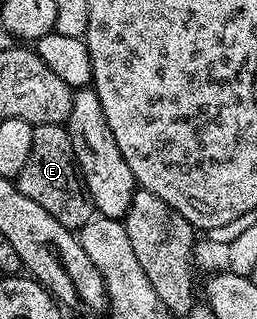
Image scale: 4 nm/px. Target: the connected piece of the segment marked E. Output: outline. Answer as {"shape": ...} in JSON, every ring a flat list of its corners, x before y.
{"shape":[[65,124,34,126,32,151,28,151,28,163,24,163,24,171,20,171,16,184,18,190,28,195,28,199,40,203,40,207,44,207,44,211,48,211,56,223,71,231,80,231,84,223,96,215,94,200,86,189]]}

